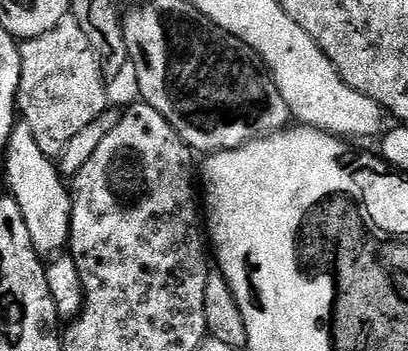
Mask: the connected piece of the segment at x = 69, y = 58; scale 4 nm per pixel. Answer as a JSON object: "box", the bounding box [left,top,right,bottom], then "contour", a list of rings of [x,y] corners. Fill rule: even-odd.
{"box":[17,17,108,157],"contour":[[[73,17],[62,19],[41,37],[22,40],[21,85],[17,111],[22,122],[33,129],[37,145],[45,154],[58,157],[88,125],[93,125],[108,110],[107,83],[103,66],[85,37],[85,29]]]}

